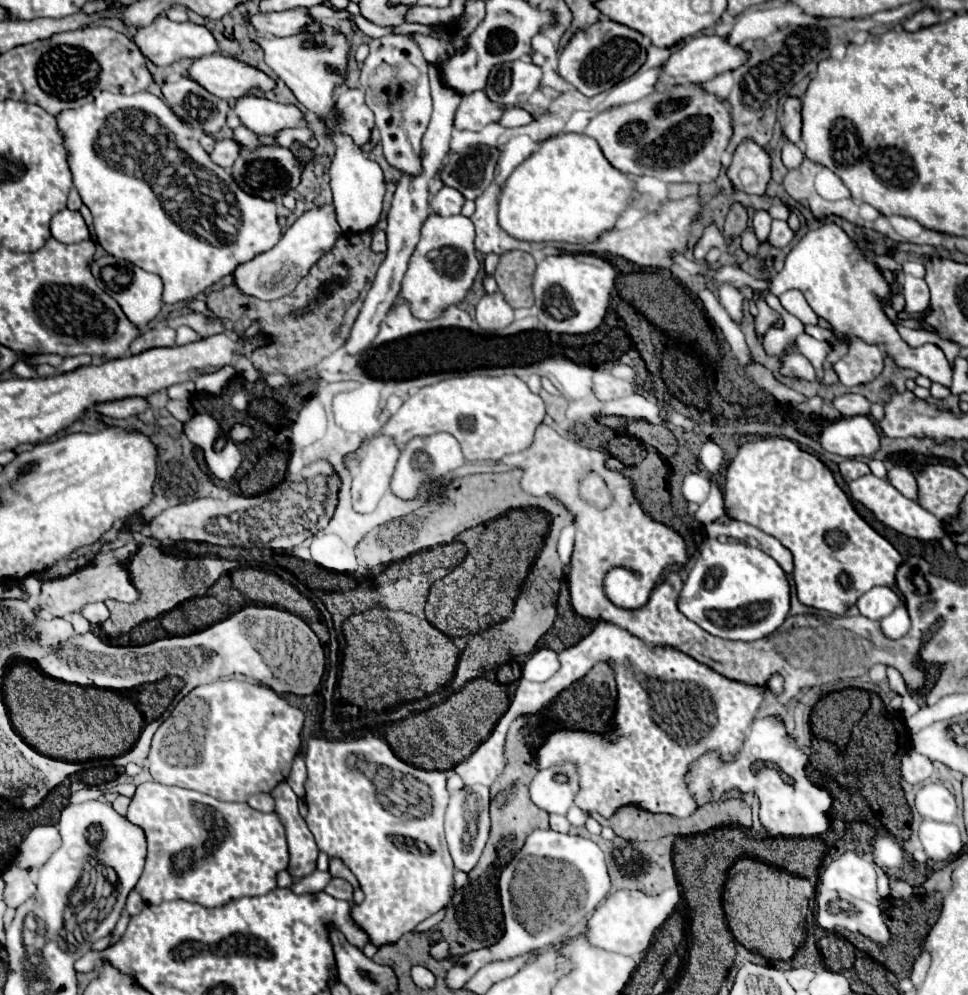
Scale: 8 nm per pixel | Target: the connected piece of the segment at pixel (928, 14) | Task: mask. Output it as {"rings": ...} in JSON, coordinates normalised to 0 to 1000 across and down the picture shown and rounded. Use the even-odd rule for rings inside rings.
{"rings":[[[954,8],[954,10],[949,10],[947,14],[943,14],[941,18],[937,18],[937,20],[933,22],[933,28],[935,28],[937,32],[945,32],[945,30],[949,30],[949,28],[968,24],[968,20],[970,20],[970,18],[968,18],[968,12],[966,12],[966,10]]]}

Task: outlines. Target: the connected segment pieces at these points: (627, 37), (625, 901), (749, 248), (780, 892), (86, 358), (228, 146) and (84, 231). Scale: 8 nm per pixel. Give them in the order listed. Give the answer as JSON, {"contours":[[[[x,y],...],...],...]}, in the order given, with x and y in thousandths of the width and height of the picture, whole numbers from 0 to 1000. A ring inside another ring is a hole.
{"contours":[[[[619,20],[617,24],[598,30],[582,48],[575,74],[592,84],[602,96],[617,96],[635,86],[637,82],[654,76],[668,58],[668,46],[670,40],[662,32],[633,20]],[[656,38],[664,38],[664,54],[662,44]]],[[[700,886],[681,901],[668,901],[661,894],[635,896],[625,905],[625,908],[617,912],[606,928],[603,939],[607,945],[611,945],[611,949],[617,949],[623,955],[639,957],[648,961],[664,959],[670,953],[675,937],[683,932],[683,929],[691,923],[691,919],[704,906],[705,898]]],[[[770,229],[768,235],[765,235],[765,247],[772,255],[780,255],[782,253],[782,247],[784,247],[784,241],[778,233],[778,229]]],[[[776,862],[761,864],[751,880],[747,915],[759,945],[792,965],[817,965],[832,947],[836,903],[842,901],[840,888],[834,882],[819,880],[811,874],[790,866],[780,866]]],[[[82,357],[77,359],[69,359],[68,361],[66,361],[62,369],[62,375],[71,374],[84,368],[92,367],[94,364],[94,361],[95,360],[92,357]]],[[[228,141],[222,145],[222,149],[216,157],[222,165],[226,165],[230,169],[239,169],[241,161],[245,161],[245,145],[241,145],[241,141]]],[[[63,211],[55,217],[53,235],[55,235],[55,239],[59,239],[61,243],[67,243],[67,245],[77,245],[77,243],[86,243],[86,241],[94,239],[94,233],[92,233],[86,217],[82,213],[73,213],[73,211]]]]}

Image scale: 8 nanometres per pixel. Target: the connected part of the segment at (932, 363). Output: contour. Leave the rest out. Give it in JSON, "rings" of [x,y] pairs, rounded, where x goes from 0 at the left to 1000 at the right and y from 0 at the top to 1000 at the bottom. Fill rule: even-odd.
{"rings":[[[850,225],[842,231],[836,231],[821,249],[811,259],[809,271],[796,281],[796,293],[807,297],[811,291],[825,291],[836,304],[838,312],[858,326],[858,336],[877,346],[877,342],[887,340],[894,346],[912,350],[912,356],[918,358],[929,370],[945,372],[962,380],[964,384],[982,388],[982,370],[972,350],[966,346],[954,346],[941,350],[927,334],[923,324],[914,316],[914,304],[931,293],[931,283],[923,277],[923,283],[916,283],[912,273],[898,261],[900,247],[894,241],[879,241],[865,225]]]}

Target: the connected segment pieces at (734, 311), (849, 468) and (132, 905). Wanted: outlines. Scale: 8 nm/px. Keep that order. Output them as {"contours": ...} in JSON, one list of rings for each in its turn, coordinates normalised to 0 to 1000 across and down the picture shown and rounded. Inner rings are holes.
{"contours":[[[[747,283],[743,287],[743,304],[745,308],[751,312],[751,316],[755,318],[755,322],[759,326],[765,326],[772,322],[772,316],[768,312],[768,295],[763,293],[763,289],[759,289],[753,283]]],[[[883,460],[871,462],[871,464],[867,466],[867,472],[869,472],[869,476],[871,476],[871,480],[873,480],[875,484],[877,484],[877,482],[883,482],[883,480],[887,480],[887,478],[894,478],[894,476],[900,474],[894,464],[883,462]]],[[[137,894],[137,896],[133,898],[133,905],[131,905],[129,915],[131,915],[135,921],[139,921],[139,919],[144,919],[144,917],[148,915],[148,911],[150,911],[150,907],[148,907],[148,905],[146,905],[146,901]]]]}

